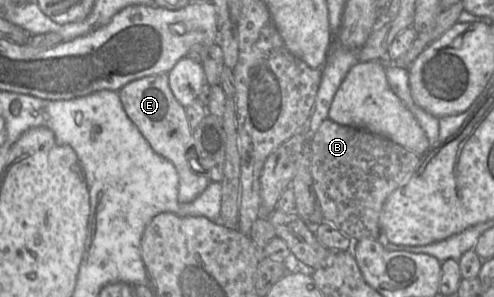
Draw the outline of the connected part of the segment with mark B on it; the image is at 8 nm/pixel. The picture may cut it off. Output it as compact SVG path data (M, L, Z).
M324 120L311 143L311 176L323 218L357 241L380 237L379 216L387 198L417 171L422 156L365 130Z

